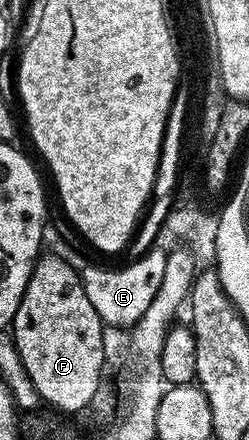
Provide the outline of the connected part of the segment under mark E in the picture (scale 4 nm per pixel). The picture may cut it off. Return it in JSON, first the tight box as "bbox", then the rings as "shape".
{"bbox":[81,247,167,329],"shape":[[[156,247],[134,263],[120,269],[100,269],[85,266],[81,270],[86,295],[89,296],[90,303],[93,304],[105,326],[131,329],[136,325],[158,292],[163,280],[167,257],[165,248]]]}

